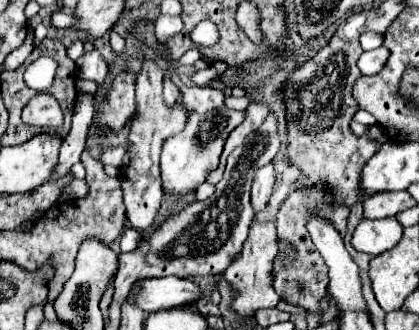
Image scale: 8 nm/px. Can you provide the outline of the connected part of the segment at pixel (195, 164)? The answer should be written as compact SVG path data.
M168 69L171 81L180 88L184 106L192 110L192 116L188 118L188 126L168 138L162 146L162 156L160 156L160 172L162 172L162 192L172 194L176 198L192 194L202 182L206 182L208 174L216 170L224 142L228 134L244 120L244 112L228 110L224 106L224 94L212 86L184 86L177 73Z

